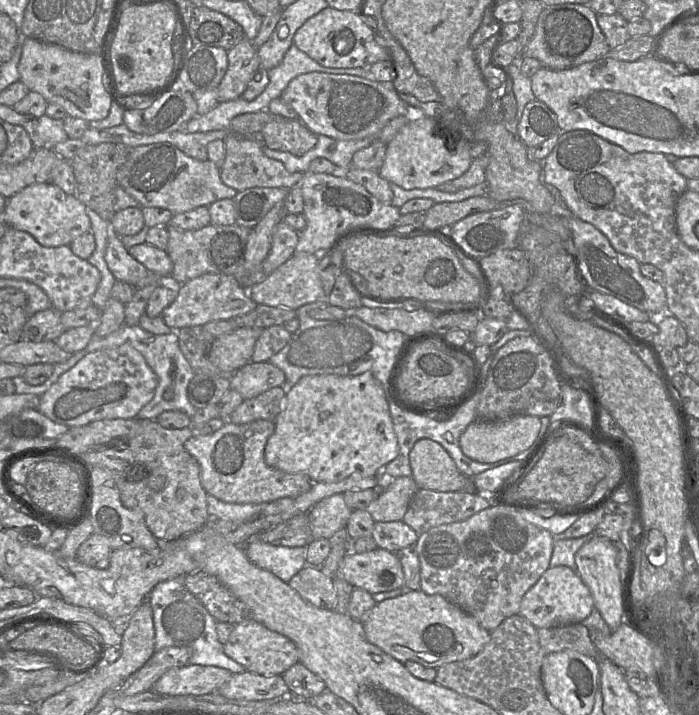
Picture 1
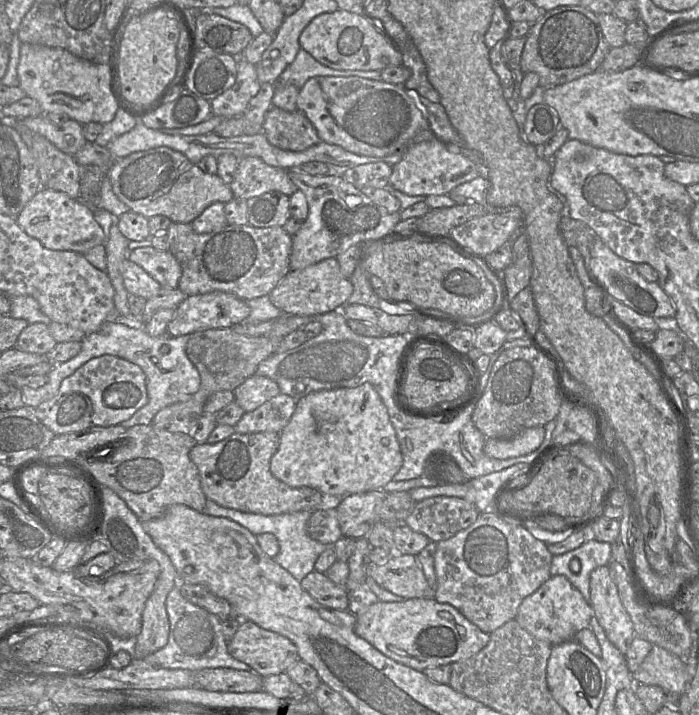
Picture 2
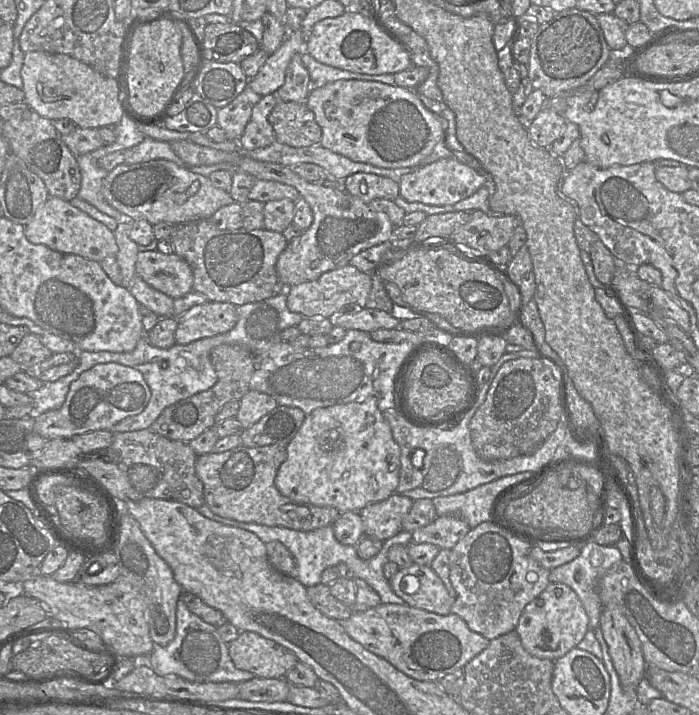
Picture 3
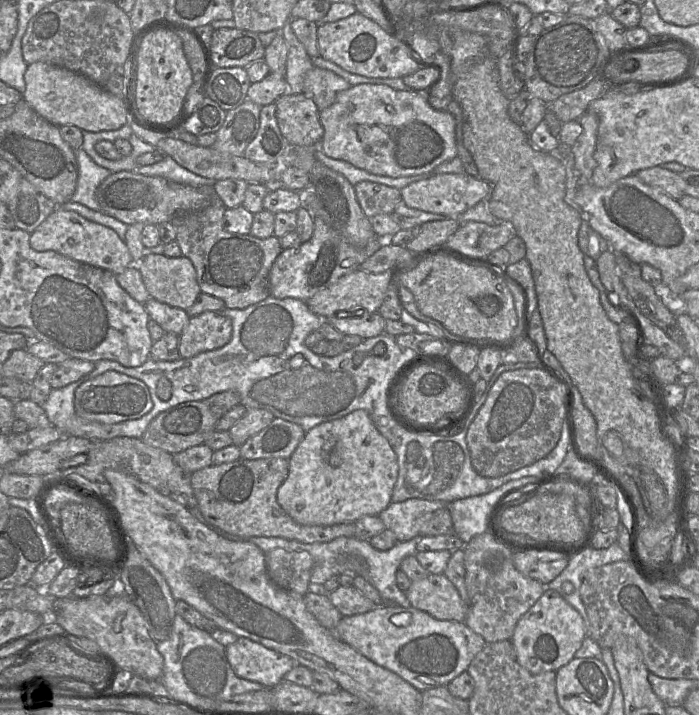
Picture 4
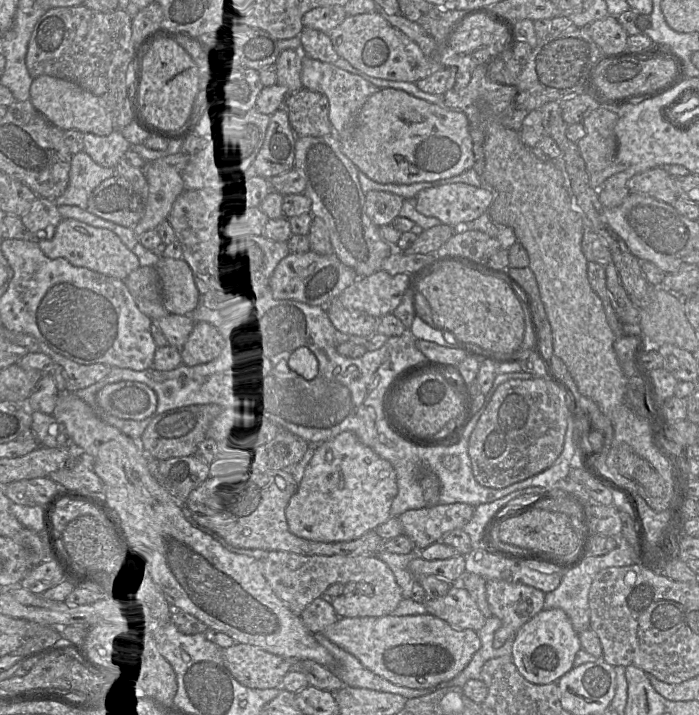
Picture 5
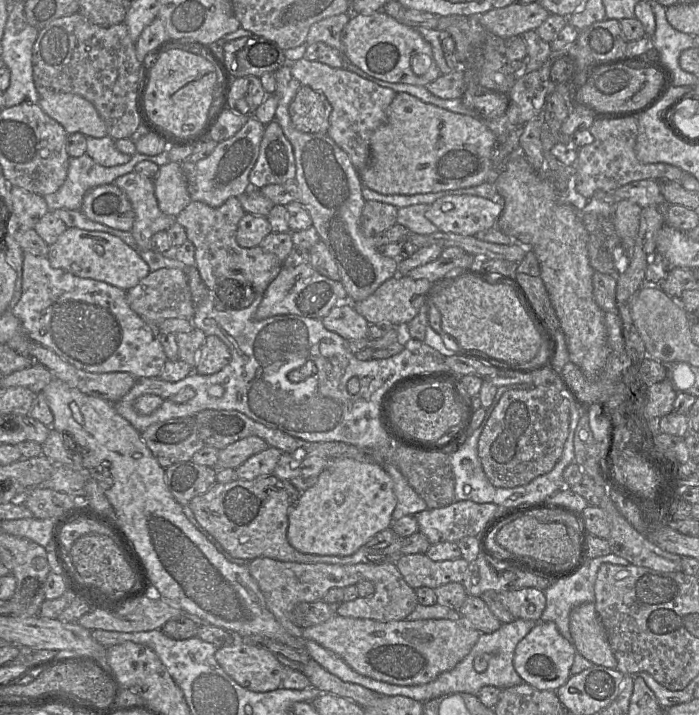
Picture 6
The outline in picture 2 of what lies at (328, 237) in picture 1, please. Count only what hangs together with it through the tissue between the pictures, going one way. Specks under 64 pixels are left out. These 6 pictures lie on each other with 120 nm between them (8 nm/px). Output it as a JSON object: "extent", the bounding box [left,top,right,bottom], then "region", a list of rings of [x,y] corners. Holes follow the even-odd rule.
{"extent":[287,167,400,270],"region":[[[300,167],[287,170],[291,181],[302,190],[307,198],[309,214],[296,234],[292,236],[292,249],[289,257],[291,270],[304,269],[328,258],[336,258],[354,245],[375,241],[393,233],[400,221],[400,213],[390,213],[376,204],[353,184],[343,179],[341,173],[330,172],[326,175],[311,175]],[[349,195],[361,198],[361,204],[350,208],[346,203]]]}

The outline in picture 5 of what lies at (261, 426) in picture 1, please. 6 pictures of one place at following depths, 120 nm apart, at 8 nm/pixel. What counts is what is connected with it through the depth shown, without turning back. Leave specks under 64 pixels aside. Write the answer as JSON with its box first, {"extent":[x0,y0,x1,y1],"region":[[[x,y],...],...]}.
{"extent":[188,467,386,556],"region":[[[283,467],[237,468],[228,473],[212,473],[190,492],[188,507],[199,524],[209,528],[235,548],[322,556],[376,556],[385,550],[386,540],[374,530],[347,542],[317,542],[292,534],[286,521],[285,508],[296,489],[297,483],[292,473]]]}

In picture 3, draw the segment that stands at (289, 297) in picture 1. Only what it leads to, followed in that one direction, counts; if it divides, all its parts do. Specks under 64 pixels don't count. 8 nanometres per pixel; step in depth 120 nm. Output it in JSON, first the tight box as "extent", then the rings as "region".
{"extent":[285,264,372,319],"region":[[[351,264],[323,273],[318,279],[304,282],[285,289],[287,307],[291,312],[304,317],[324,317],[334,319],[350,306],[366,308],[366,302],[372,287],[370,273],[362,272]]]}

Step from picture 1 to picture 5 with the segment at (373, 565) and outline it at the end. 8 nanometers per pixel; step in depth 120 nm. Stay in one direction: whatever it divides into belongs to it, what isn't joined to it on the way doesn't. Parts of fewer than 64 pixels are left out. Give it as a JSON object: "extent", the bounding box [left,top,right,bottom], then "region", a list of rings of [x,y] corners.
{"extent":[424,584,487,631],"region":[[[454,584],[445,596],[426,599],[424,605],[427,613],[458,629],[479,631],[486,623],[487,618],[460,584]]]}

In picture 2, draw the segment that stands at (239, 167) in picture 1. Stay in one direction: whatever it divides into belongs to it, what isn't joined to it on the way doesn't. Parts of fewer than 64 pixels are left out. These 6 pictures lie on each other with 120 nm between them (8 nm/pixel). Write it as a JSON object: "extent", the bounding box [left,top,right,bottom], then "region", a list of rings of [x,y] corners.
{"extent":[230,157,298,200],"region":[[[243,157],[239,160],[230,187],[234,197],[246,200],[272,191],[291,196],[298,190],[287,170],[270,166],[257,157]]]}

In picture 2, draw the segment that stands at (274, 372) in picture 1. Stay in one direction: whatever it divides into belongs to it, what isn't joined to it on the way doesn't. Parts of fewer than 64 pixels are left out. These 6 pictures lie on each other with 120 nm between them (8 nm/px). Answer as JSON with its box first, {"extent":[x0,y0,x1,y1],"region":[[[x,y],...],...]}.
{"extent":[233,373,281,412],"region":[[[257,373],[249,377],[233,392],[236,403],[244,412],[254,411],[281,393],[278,384],[274,380]]]}

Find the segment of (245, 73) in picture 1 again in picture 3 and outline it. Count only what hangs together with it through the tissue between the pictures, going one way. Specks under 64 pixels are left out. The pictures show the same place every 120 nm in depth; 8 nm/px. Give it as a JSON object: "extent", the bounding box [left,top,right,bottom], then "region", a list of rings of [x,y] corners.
{"extent":[217,86,261,140],"region":[[[247,86],[232,102],[217,110],[217,125],[225,131],[227,140],[240,140],[251,118],[252,109],[260,101],[261,97]]]}

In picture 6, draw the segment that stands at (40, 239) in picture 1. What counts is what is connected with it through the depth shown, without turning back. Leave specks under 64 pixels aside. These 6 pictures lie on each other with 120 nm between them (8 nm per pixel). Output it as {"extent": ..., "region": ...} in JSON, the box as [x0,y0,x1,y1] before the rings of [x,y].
{"extent":[47,227,151,291],"region":[[[67,227],[57,241],[49,246],[47,258],[53,268],[62,269],[81,278],[102,281],[124,291],[136,286],[151,272],[139,252],[119,237],[76,227]]]}

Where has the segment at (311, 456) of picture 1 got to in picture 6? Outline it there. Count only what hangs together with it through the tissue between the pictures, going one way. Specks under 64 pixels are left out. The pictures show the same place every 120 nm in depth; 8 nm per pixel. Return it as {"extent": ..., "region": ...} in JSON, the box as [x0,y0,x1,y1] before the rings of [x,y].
{"extent":[287,457,396,556],"region":[[[345,457],[330,459],[317,482],[301,493],[297,505],[290,511],[287,539],[293,548],[304,554],[349,556],[377,533],[391,527],[396,504],[393,480],[382,466]]]}

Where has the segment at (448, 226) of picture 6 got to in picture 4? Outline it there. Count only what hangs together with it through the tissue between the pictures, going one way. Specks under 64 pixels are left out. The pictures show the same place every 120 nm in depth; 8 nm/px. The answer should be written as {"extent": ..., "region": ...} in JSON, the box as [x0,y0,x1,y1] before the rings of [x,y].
{"extent":[400,173,488,217],"region":[[[467,173],[436,174],[427,179],[412,182],[400,190],[402,201],[410,208],[424,212],[458,217],[478,202],[488,197],[488,183]]]}

